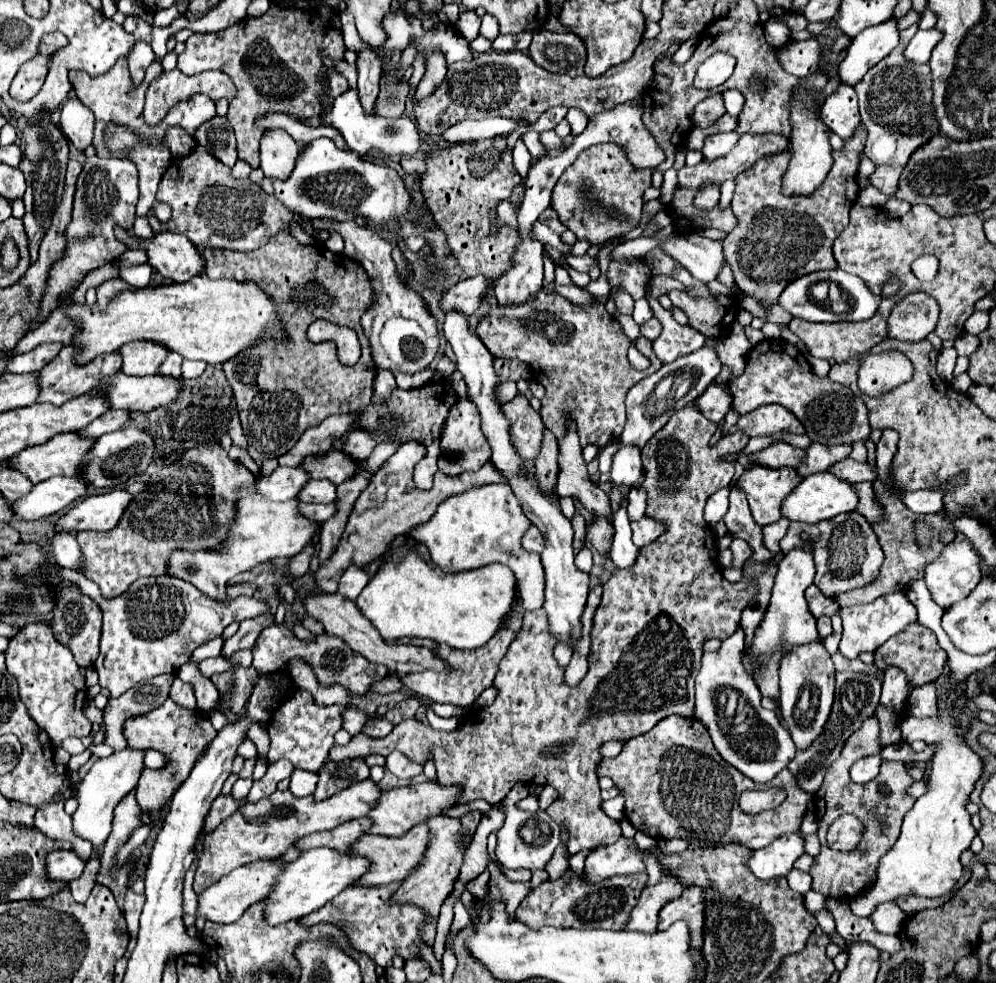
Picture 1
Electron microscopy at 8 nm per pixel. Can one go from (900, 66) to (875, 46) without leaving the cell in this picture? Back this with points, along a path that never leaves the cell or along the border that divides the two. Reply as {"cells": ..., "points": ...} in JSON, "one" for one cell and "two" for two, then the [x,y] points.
{"cells":"two","points":[[854,87],[861,83],[863,76],[875,64],[886,58],[899,45],[900,33]]}

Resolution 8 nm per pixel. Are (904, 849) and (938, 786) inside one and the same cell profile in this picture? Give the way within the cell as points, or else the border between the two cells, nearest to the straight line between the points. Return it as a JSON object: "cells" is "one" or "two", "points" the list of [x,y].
{"cells":"one","points":[[916,838]]}

